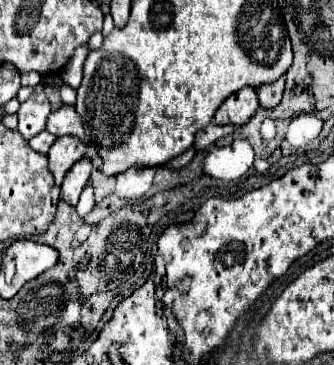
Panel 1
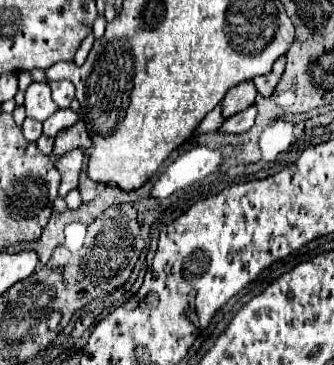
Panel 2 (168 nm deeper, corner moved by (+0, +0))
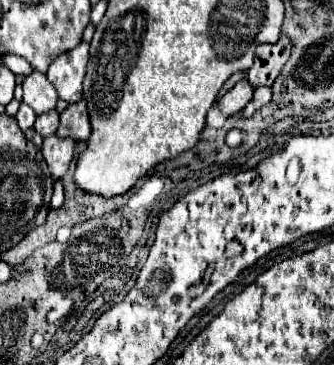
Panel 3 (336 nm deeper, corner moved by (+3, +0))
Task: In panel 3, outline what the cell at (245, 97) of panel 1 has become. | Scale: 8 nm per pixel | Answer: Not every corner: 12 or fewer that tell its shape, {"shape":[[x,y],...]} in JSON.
{"shape":[[244,77],[218,101],[224,117],[240,113],[252,99]]}

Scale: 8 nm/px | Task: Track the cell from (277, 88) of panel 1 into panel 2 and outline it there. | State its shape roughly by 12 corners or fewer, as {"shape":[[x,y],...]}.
{"shape":[[285,57],[273,65],[271,73],[255,77],[257,91],[269,97],[285,69]]}

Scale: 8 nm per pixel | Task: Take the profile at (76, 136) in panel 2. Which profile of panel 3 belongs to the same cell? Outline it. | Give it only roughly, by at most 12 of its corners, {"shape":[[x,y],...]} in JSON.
{"shape":[[84,101],[60,115],[58,137],[86,141],[90,121]]}

